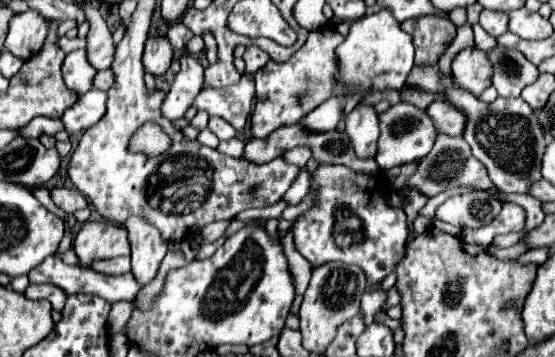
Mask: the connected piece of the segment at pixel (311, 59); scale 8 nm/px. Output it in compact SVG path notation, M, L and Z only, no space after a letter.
M318 28L308 34L306 44L292 54L288 62L274 62L266 64L266 68L260 68L252 78L256 86L256 106L252 112L252 134L254 138L266 138L270 132L274 132L280 126L296 124L312 112L318 104L326 102L334 96L334 88L338 86L336 76L336 46L344 40L344 36L336 28Z

